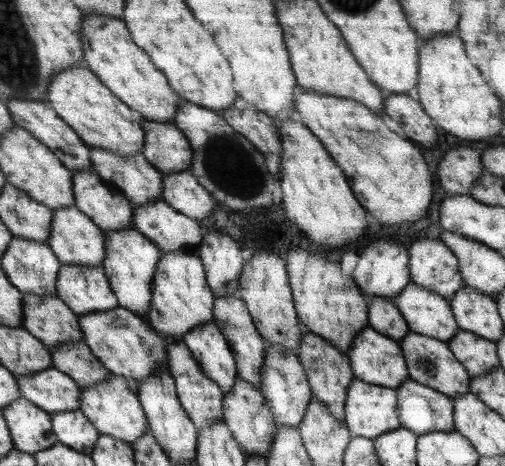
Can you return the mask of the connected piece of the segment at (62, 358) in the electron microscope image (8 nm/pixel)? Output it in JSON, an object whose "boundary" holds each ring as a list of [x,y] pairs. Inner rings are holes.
{"boundary":[[[83,340],[62,343],[50,357],[52,368],[68,375],[80,388],[101,383],[111,374],[91,355]]]}

